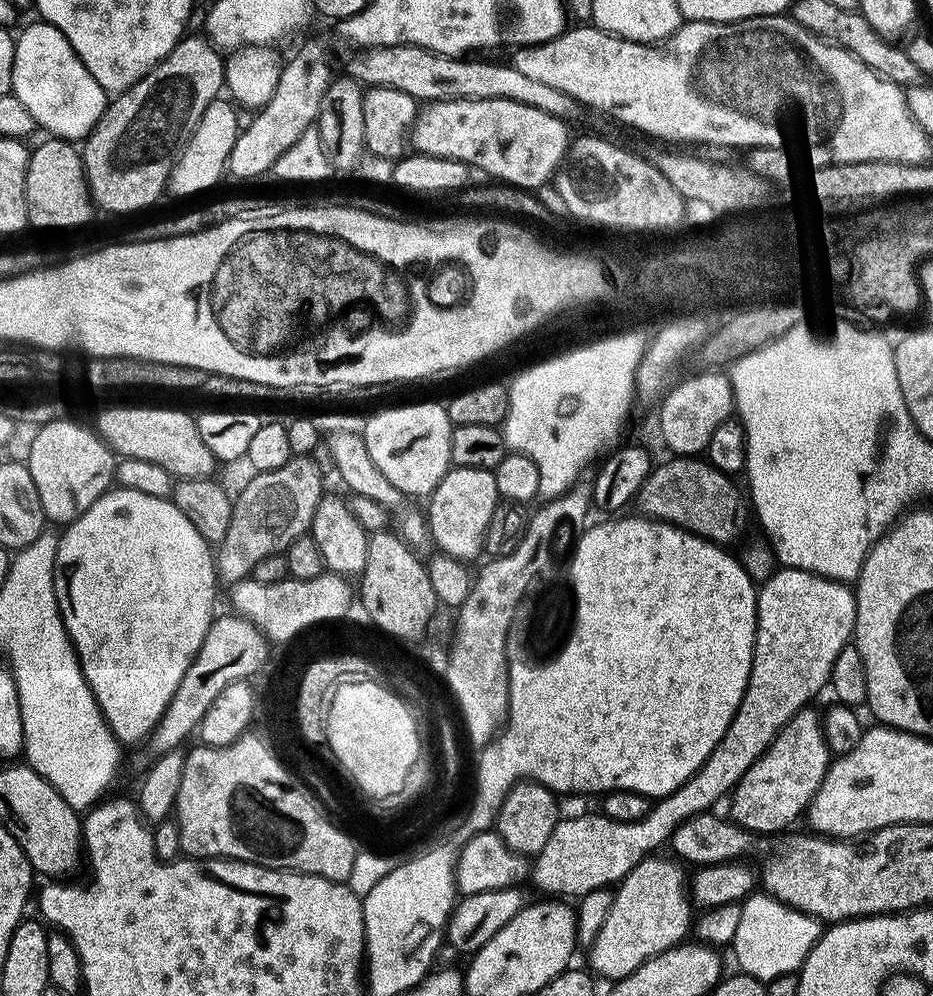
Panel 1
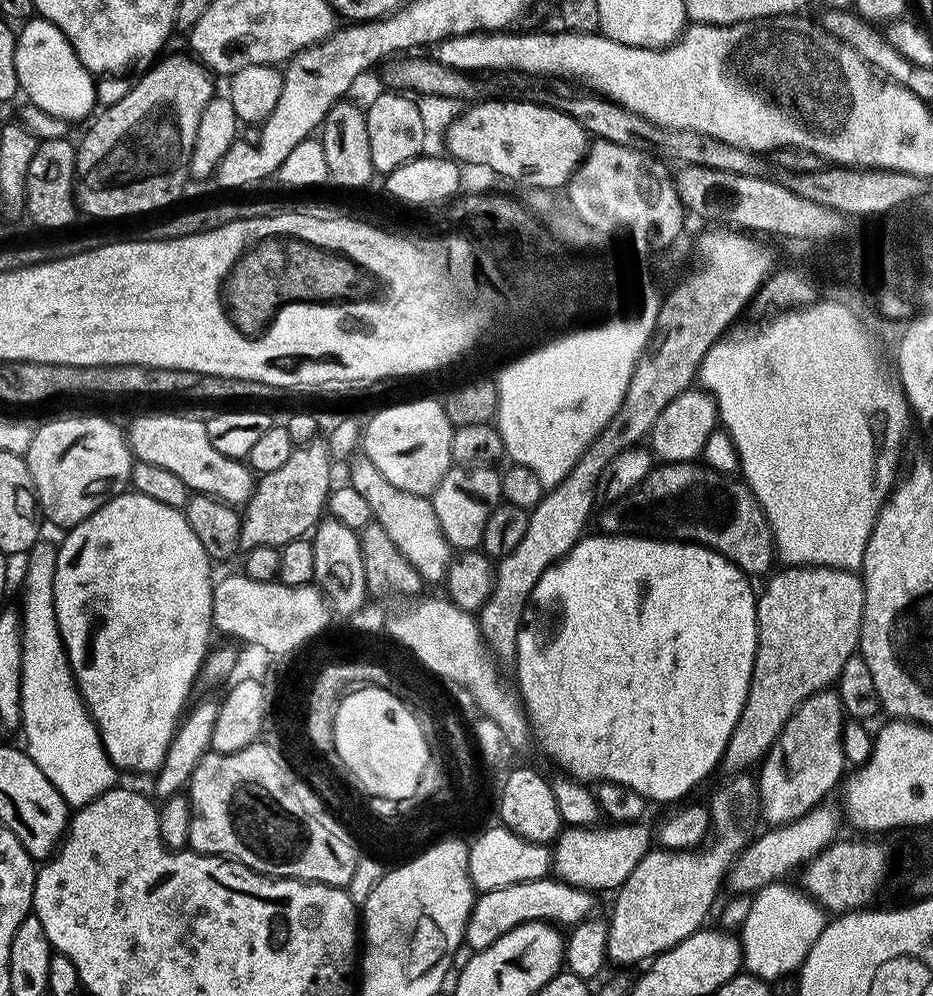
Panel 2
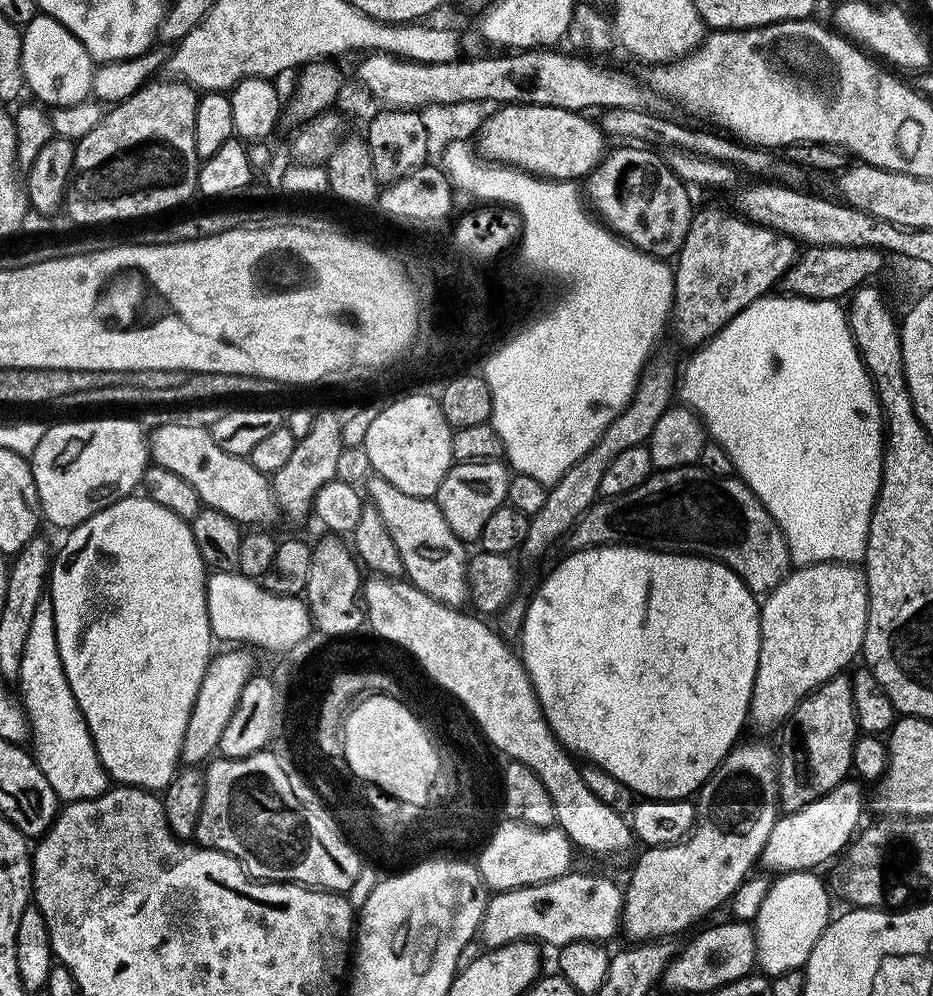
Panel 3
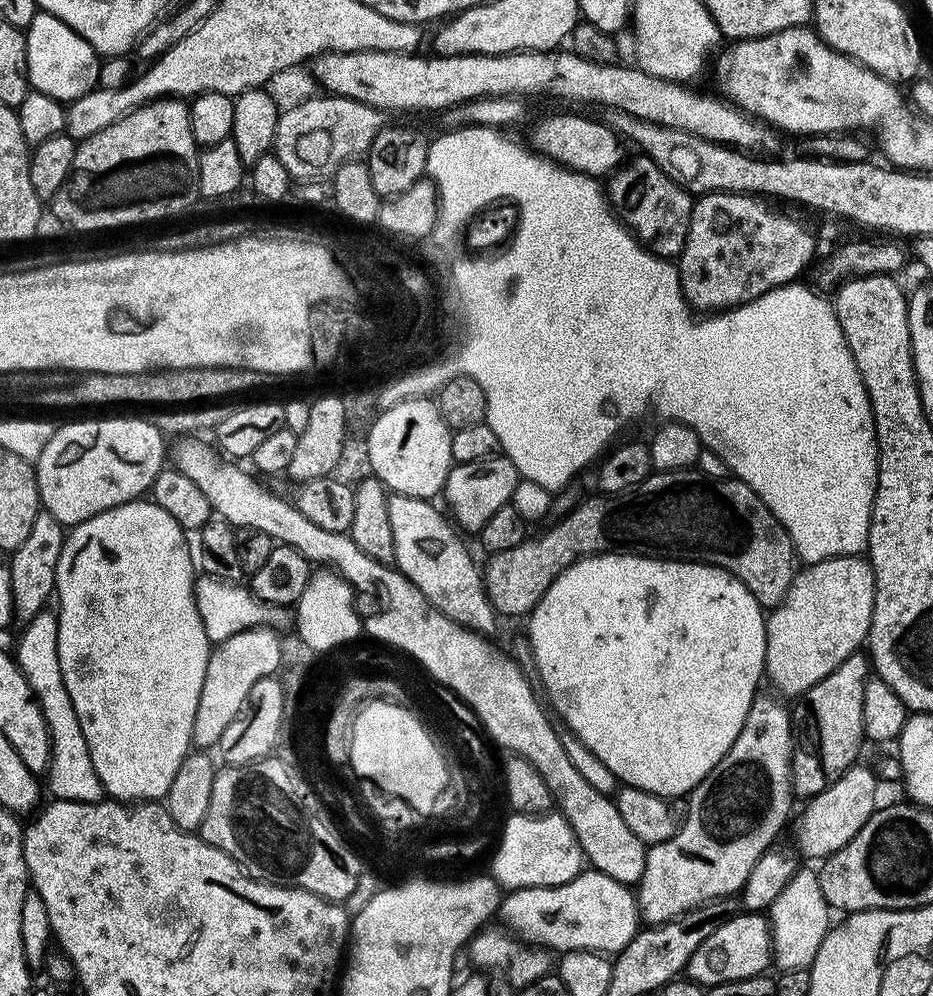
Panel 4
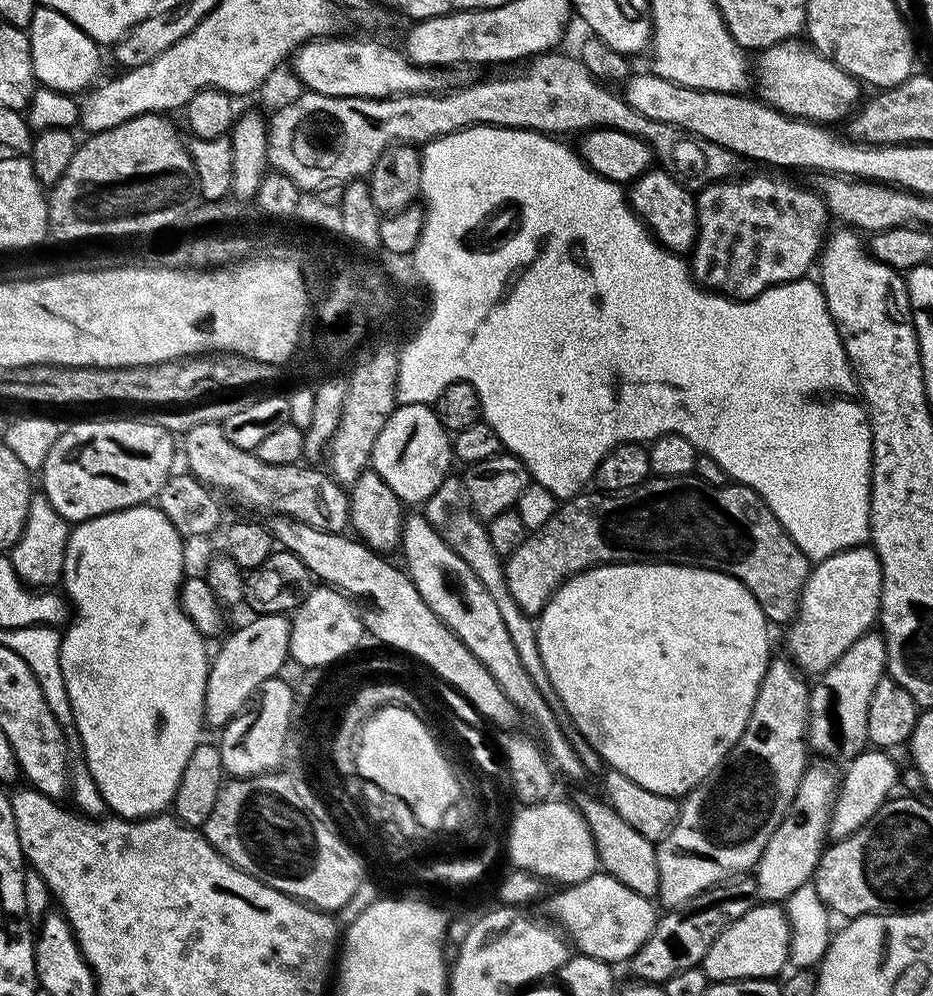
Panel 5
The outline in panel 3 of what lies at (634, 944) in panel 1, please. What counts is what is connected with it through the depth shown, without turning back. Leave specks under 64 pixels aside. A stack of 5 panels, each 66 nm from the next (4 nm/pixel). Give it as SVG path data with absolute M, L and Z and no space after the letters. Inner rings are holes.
M760 740L744 743L737 743L727 758L712 771L700 791L695 793L696 822L690 835L677 844L667 844L661 848L645 847L644 853L637 858L636 865L632 868L632 877L628 880L628 888L626 884L623 889L622 932L629 936L629 941L663 940L675 937L675 932L686 931L707 912L712 912L723 904L725 907L731 901L734 890L738 890L738 886L757 867L762 846L766 844L766 838L770 838L770 830L774 830L778 819L778 752L773 745L771 748Z

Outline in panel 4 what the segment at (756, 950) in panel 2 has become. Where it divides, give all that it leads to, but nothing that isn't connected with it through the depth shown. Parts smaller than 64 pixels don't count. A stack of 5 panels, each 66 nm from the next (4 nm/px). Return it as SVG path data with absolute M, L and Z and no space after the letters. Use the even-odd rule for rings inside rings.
M799 869L768 909L769 925L772 929L773 961L776 966L779 965L781 971L808 968L812 964L825 934L832 926L830 915L832 910L822 894L819 875L813 869Z

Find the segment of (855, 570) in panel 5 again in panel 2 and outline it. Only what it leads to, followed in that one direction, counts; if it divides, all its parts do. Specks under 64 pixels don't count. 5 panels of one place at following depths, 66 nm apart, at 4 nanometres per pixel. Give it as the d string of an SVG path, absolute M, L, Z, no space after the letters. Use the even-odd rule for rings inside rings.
M788 566L783 570L767 581L756 602L756 657L742 714L726 742L722 768L728 774L759 765L794 710L815 692L835 685L846 658L858 652L863 579L846 568Z

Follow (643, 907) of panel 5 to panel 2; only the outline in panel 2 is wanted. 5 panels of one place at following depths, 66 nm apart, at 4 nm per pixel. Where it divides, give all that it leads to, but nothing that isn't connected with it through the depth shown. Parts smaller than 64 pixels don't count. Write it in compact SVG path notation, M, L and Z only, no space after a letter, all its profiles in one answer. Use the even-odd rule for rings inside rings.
M555 878L518 882L514 886L482 892L477 895L476 904L472 908L464 939L472 952L481 952L486 950L486 946L498 942L502 934L526 922L543 920L545 924L553 926L575 926L593 915L592 907L595 906L596 900L597 897L593 893L572 888Z

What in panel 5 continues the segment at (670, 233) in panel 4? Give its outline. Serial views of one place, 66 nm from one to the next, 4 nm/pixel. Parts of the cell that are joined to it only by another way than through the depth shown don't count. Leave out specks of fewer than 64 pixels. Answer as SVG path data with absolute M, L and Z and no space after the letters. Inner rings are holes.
M659 166L643 172L637 180L627 185L626 199L632 211L644 221L656 243L667 248L669 252L691 253L696 245L696 197L682 187L670 173Z

